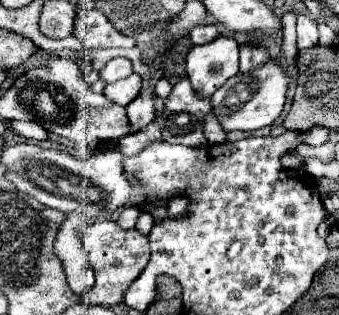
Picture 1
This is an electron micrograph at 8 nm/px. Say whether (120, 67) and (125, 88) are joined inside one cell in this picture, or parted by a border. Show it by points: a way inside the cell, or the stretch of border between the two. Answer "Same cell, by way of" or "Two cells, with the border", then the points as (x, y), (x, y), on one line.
Two cells, with the border (107, 84), (115, 83), (120, 79), (125, 79), (129, 77), (133, 72)

